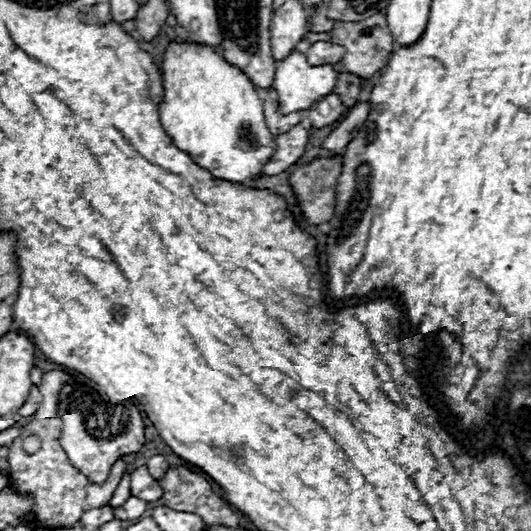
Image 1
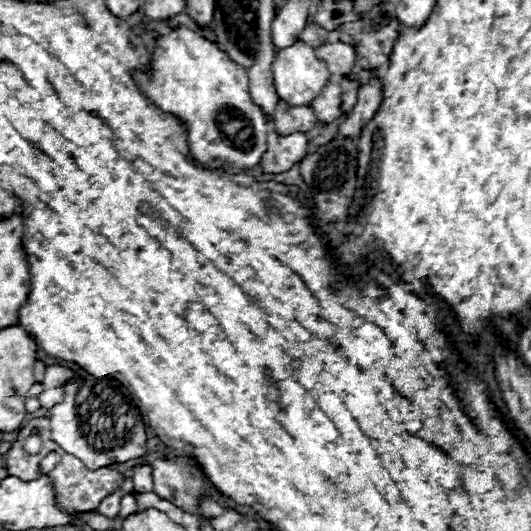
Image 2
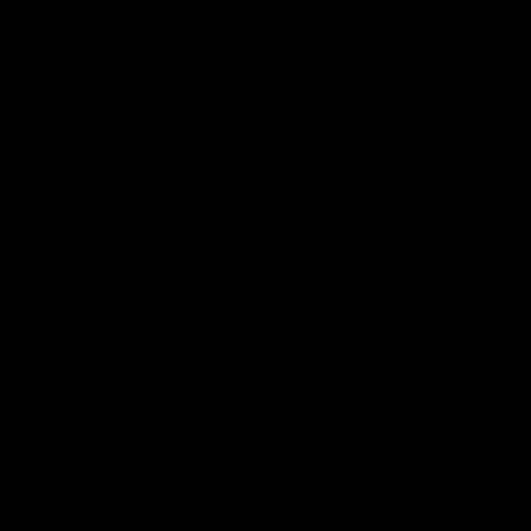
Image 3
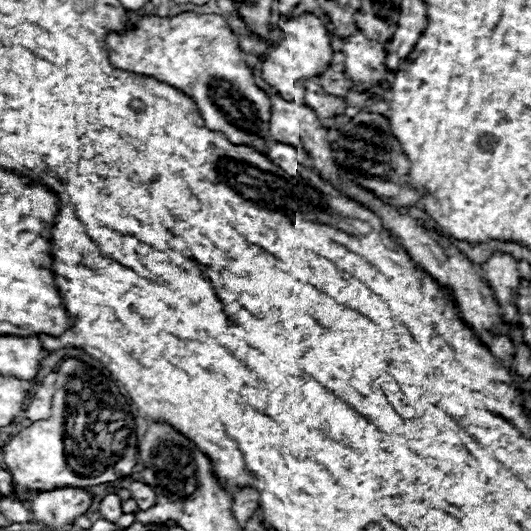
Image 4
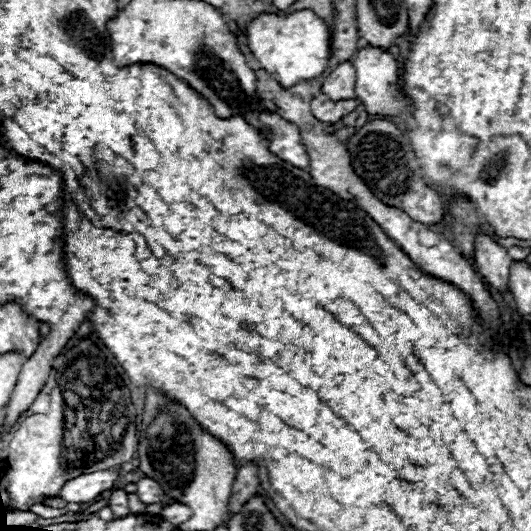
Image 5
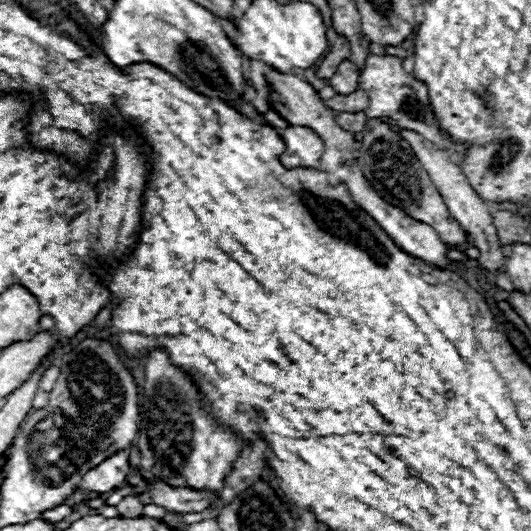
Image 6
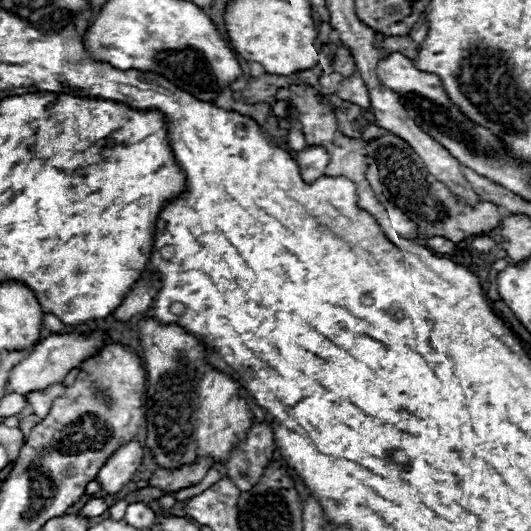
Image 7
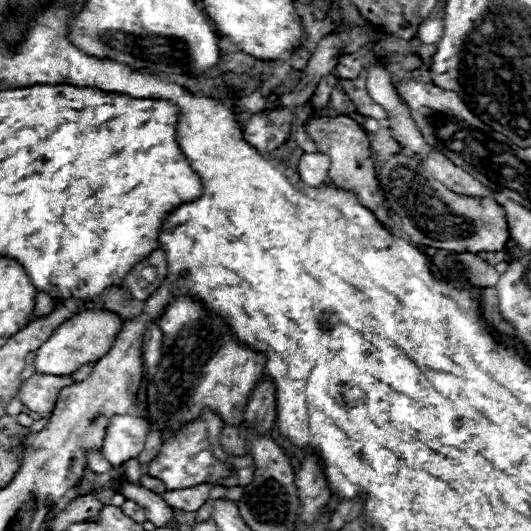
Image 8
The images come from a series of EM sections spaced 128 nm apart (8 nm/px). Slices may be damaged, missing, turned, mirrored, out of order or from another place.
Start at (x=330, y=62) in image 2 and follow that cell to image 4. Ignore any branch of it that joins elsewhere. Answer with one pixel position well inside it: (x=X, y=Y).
(x=364, y=60)

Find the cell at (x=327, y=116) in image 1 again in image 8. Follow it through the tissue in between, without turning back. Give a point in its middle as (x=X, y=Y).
(x=350, y=66)

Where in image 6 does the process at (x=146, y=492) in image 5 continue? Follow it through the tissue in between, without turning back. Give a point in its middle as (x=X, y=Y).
(x=175, y=500)

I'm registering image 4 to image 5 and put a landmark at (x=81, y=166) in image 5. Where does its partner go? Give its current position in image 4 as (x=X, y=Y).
(x=82, y=174)

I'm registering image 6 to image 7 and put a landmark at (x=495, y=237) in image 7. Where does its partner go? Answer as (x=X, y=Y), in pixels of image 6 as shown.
(x=499, y=245)

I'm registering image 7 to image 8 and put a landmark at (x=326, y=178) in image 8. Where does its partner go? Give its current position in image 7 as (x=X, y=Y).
(x=330, y=186)

